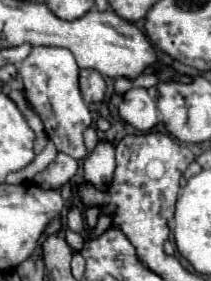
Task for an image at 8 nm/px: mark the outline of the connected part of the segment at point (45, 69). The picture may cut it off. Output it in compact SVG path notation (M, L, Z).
M32 47L30 55L22 61L18 75L24 83L24 93L34 113L40 115L48 139L56 145L60 153L74 159L86 157L86 147L82 141L84 129L92 125L92 113L80 95L78 87L78 65L74 55L64 47Z

